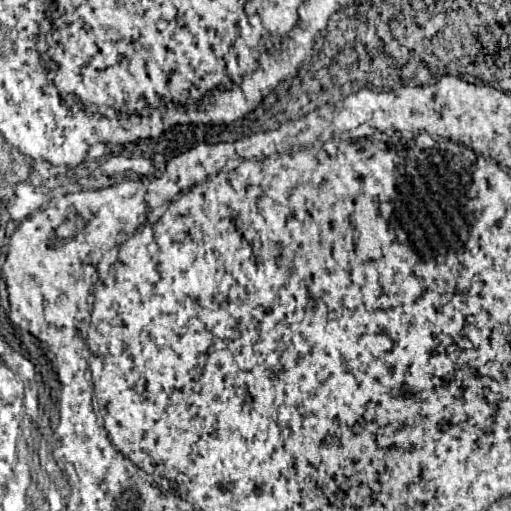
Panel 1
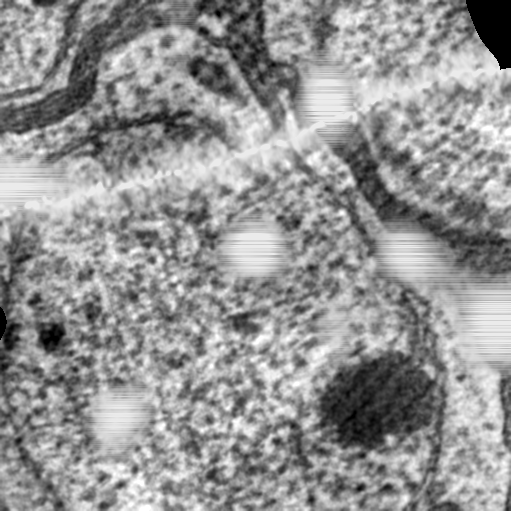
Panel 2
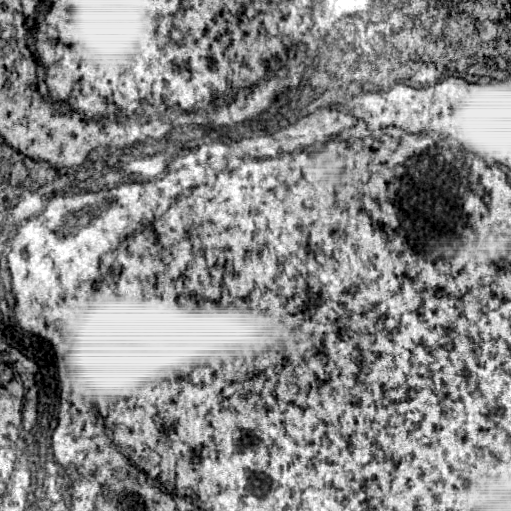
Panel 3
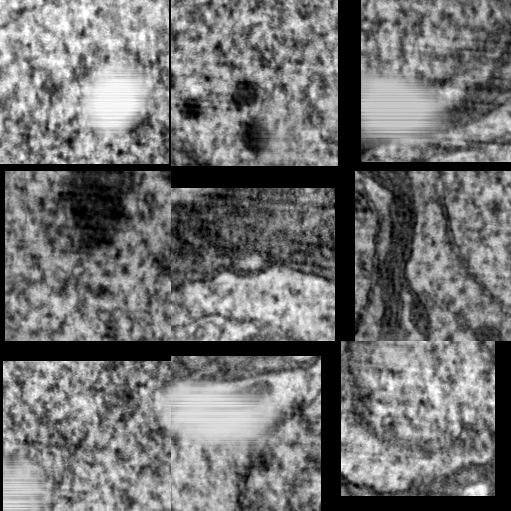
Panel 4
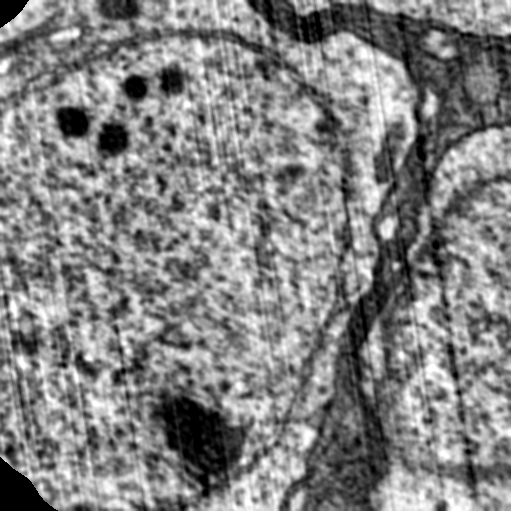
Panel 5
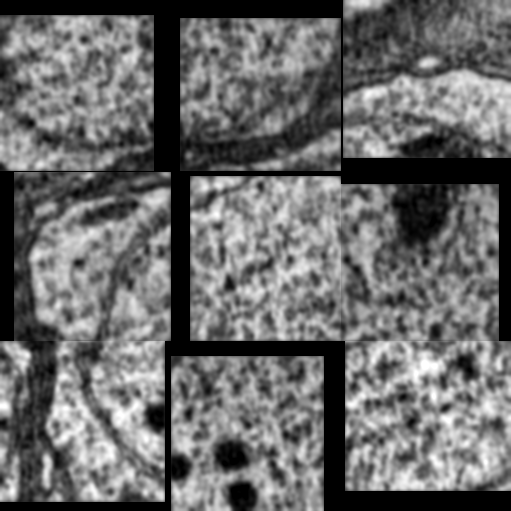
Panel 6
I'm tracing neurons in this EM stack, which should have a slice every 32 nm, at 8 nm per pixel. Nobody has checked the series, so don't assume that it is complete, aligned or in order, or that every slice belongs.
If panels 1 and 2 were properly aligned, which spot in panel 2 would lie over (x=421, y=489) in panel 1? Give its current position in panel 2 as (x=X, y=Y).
(x=104, y=490)

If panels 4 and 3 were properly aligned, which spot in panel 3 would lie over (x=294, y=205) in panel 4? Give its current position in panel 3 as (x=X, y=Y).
(x=470, y=17)

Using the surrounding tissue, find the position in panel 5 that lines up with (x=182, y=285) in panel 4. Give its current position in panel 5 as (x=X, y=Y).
(x=320, y=433)

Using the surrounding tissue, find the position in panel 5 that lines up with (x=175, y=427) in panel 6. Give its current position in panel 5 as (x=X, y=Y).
(x=169, y=111)

